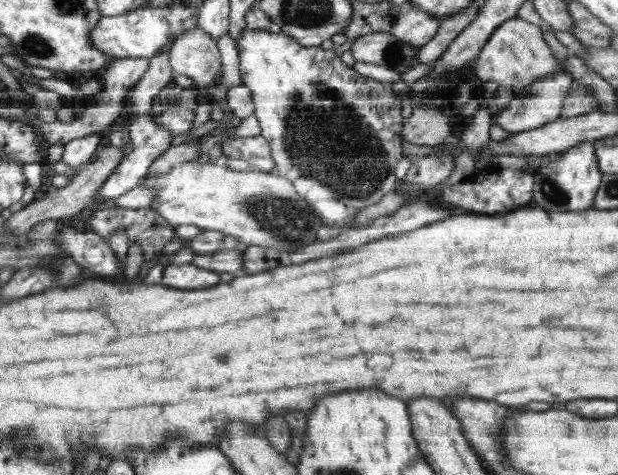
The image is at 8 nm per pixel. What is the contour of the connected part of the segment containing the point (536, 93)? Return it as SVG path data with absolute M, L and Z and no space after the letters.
M560 71L557 75L546 76L540 79L528 89L528 93L521 98L511 96L510 103L505 109L498 112L497 124L505 131L512 135L529 131L532 129L539 129L561 117L561 110L563 102L568 93L570 93L570 85L572 85L573 77L566 71Z

